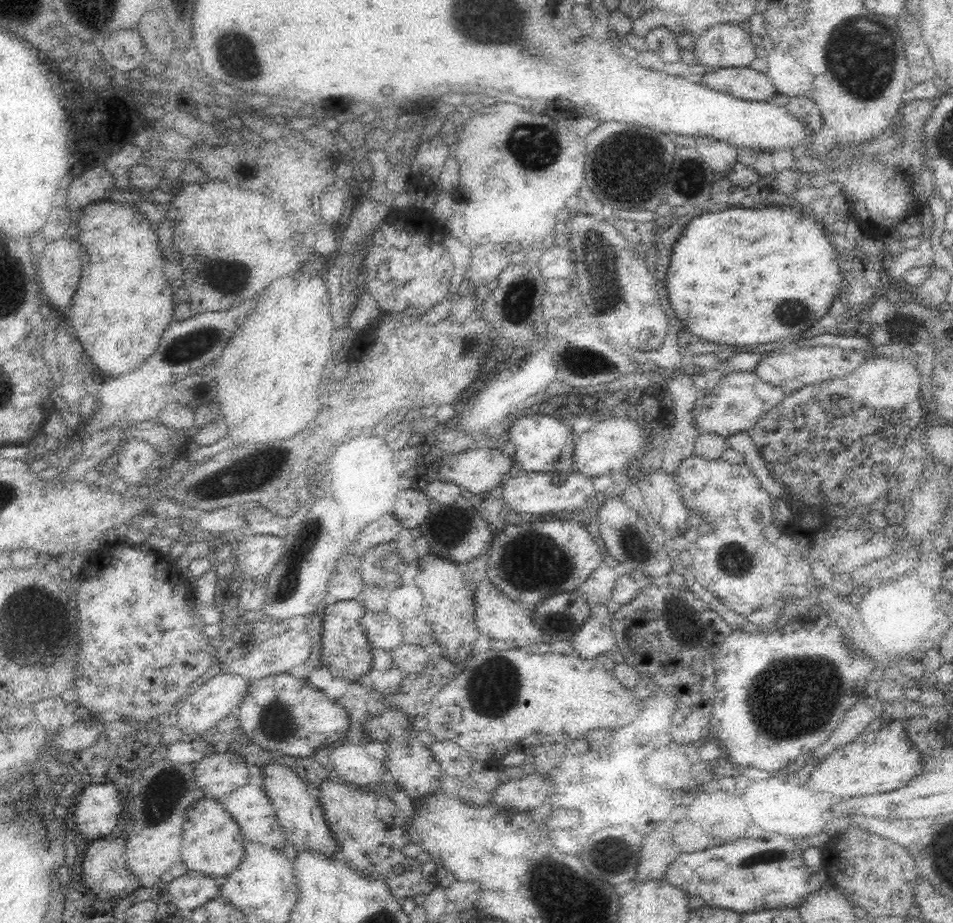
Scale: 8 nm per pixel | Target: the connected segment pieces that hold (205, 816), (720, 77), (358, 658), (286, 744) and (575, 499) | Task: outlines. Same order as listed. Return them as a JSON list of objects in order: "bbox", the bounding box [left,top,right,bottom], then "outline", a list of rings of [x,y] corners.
[{"bbox":[180,796,246,880],"outline":[[[204,796],[196,804],[191,804],[183,814],[184,824],[181,842],[180,870],[199,872],[204,876],[219,880],[226,878],[238,868],[243,857],[243,844],[246,842],[241,830],[220,800]]]},{"bbox":[689,67,777,100],"outline":[[[750,67],[696,69],[689,72],[694,74],[694,78],[704,78],[702,85],[716,88],[720,92],[728,92],[742,100],[777,100],[775,84],[765,74]]]},{"bbox":[320,600,374,683],"outline":[[[346,600],[346,602],[336,602],[328,606],[324,612],[321,659],[320,665],[328,667],[334,677],[346,680],[346,683],[356,683],[362,676],[367,675],[373,664],[374,649],[366,636],[365,629],[360,625],[360,620],[365,611],[358,600]]]},{"bbox":[238,674,352,762],"outline":[[[275,674],[259,679],[253,676],[250,688],[238,707],[241,730],[261,748],[262,755],[271,751],[302,762],[306,757],[314,757],[320,747],[352,736],[346,709],[295,674]]]},{"bbox":[504,471,596,514],"outline":[[[562,471],[550,474],[550,472],[522,472],[522,476],[510,477],[504,483],[506,498],[510,500],[510,506],[520,514],[554,514],[562,510],[580,510],[590,504],[590,500],[596,496],[592,488],[591,477],[578,474],[576,471]]]}]

